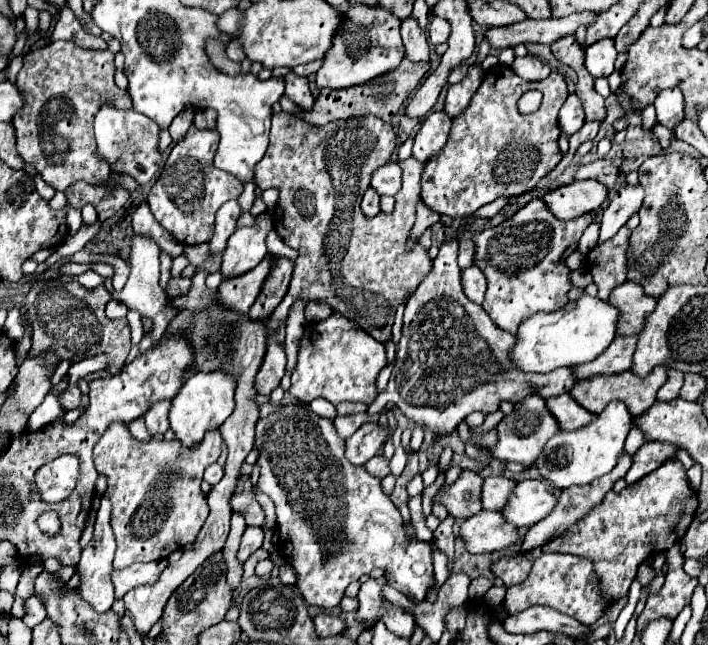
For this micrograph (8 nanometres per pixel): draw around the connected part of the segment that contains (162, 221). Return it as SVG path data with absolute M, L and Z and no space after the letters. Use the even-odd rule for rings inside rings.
M189 127L183 141L175 143L167 163L149 191L149 207L163 229L167 229L179 243L193 245L203 243L213 237L215 213L231 199L237 199L243 191L243 183L237 177L217 169L213 165L213 155L219 143L219 133L215 129Z

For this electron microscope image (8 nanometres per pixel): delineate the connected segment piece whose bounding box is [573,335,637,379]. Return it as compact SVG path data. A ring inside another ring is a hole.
M617 335L615 341L609 345L609 349L605 349L605 353L601 353L601 357L597 357L595 361L589 361L585 365L573 367L573 371L577 373L577 379L627 371L633 363L635 347L637 347L637 337L635 335L633 337Z

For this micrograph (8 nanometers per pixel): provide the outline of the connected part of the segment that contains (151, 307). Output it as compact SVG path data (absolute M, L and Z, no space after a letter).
M135 235L133 241L131 241L131 255L129 255L129 267L131 267L131 275L129 275L129 281L127 285L123 287L121 293L115 293L113 297L123 301L129 309L137 311L141 317L145 319L151 319L151 329L145 331L139 347L141 351L145 349L151 349L155 341L159 341L165 331L167 331L167 325L169 321L173 319L173 313L177 313L177 309L173 309L173 303L171 299L167 297L167 293L159 287L159 253L161 249L149 239L149 237L139 237Z

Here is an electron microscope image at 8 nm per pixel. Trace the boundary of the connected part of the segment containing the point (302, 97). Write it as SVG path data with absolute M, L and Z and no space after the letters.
M295 73L285 75L285 95L295 101L301 109L311 109L315 103L315 97L309 89L309 81Z

